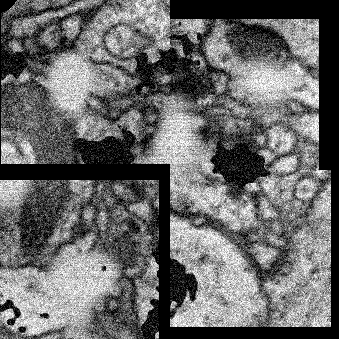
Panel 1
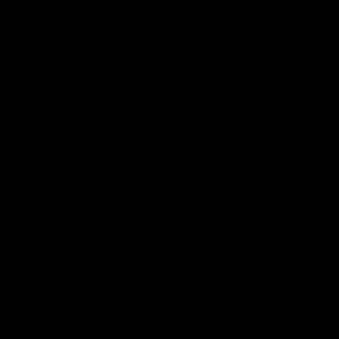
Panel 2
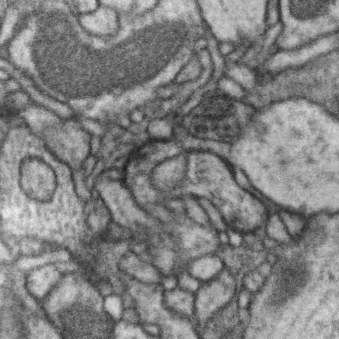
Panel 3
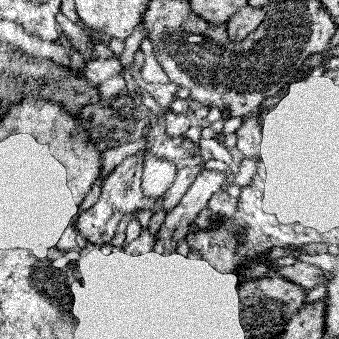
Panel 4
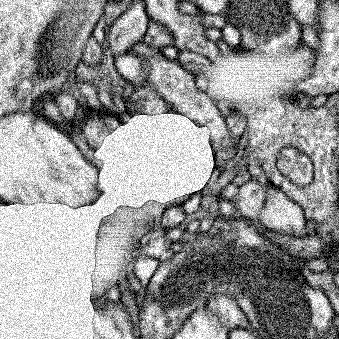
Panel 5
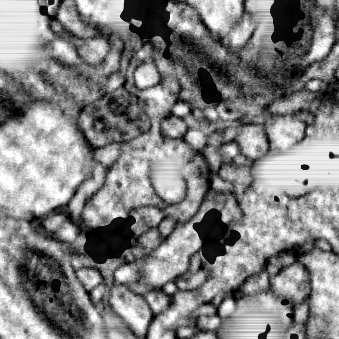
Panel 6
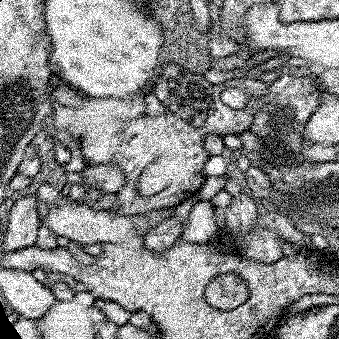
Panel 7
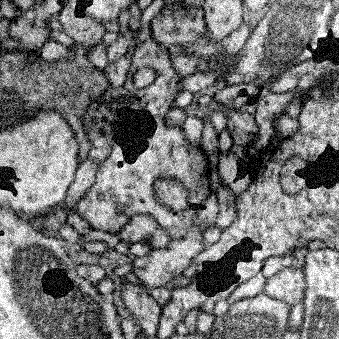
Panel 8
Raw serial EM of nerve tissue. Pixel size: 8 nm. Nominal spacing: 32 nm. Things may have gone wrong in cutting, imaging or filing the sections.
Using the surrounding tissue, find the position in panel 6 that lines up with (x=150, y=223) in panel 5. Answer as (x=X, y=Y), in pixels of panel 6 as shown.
(x=146, y=123)

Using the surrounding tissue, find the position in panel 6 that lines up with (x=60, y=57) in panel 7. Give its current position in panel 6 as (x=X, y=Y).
(x=21, y=208)

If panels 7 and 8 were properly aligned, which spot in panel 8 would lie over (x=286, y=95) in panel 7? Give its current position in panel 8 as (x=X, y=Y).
(x=170, y=30)

